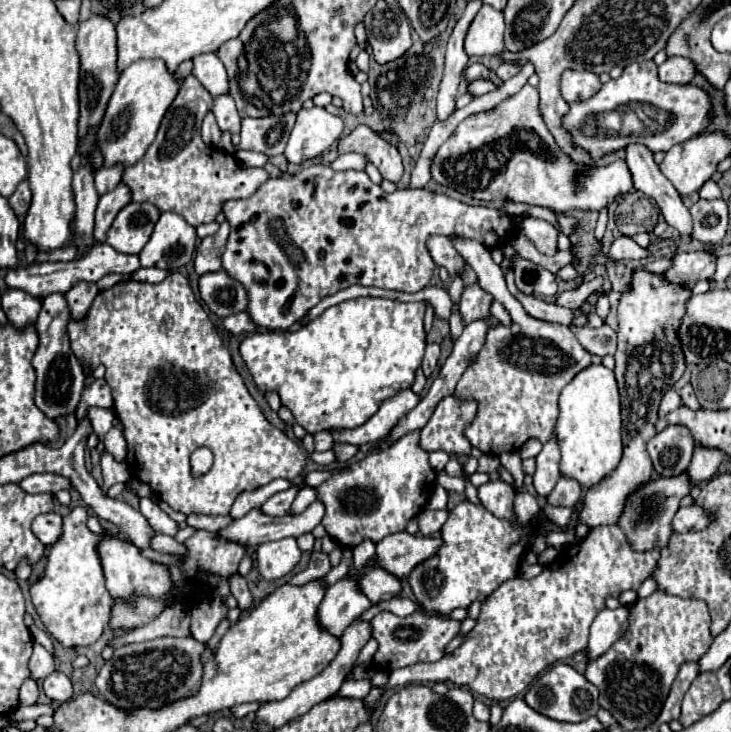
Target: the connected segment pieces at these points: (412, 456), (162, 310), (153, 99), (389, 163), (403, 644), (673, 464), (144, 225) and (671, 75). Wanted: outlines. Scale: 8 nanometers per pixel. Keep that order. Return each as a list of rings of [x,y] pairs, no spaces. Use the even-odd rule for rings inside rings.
[[[410,431],[388,449],[342,467],[316,487],[316,499],[326,507],[322,525],[340,547],[352,549],[364,539],[378,543],[386,535],[404,531],[408,521],[424,511],[436,487],[436,471],[428,463],[428,453],[420,449],[418,437],[420,431]]]
[[[178,271],[156,285],[126,281],[98,293],[88,317],[68,323],[68,335],[72,351],[82,365],[106,365],[106,381],[112,389],[116,417],[128,441],[126,465],[132,479],[148,483],[154,497],[166,501],[174,511],[186,515],[228,515],[240,493],[254,491],[278,477],[292,481],[302,473],[306,465],[304,451],[266,421],[262,409],[232,365],[230,353],[212,321],[196,301],[188,279]],[[198,447],[208,447],[214,453],[214,465],[208,473],[194,477],[190,455]]]
[[[160,59],[134,61],[130,67],[122,71],[116,89],[108,101],[106,115],[98,125],[98,149],[102,151],[102,167],[112,167],[120,163],[128,169],[142,159],[146,147],[150,147],[150,143],[154,141],[158,123],[162,121],[162,115],[174,101],[178,89],[180,83],[174,79],[174,73],[170,73]]]
[[[360,125],[350,135],[342,137],[338,141],[340,153],[364,153],[368,155],[368,161],[378,167],[384,179],[398,183],[402,177],[402,159],[396,147],[392,147],[388,141],[384,141],[378,133],[374,133],[370,127]]]
[[[420,609],[408,617],[398,617],[390,611],[380,611],[372,621],[372,637],[378,641],[378,651],[372,665],[382,671],[394,671],[398,667],[408,667],[418,661],[438,661],[444,655],[444,647],[456,637],[460,621],[448,621],[440,617],[426,617]]]
[[[670,425],[648,443],[648,455],[660,477],[674,477],[688,469],[694,451],[694,439],[686,427]]]
[[[128,203],[116,215],[106,243],[120,253],[138,255],[148,243],[158,217],[160,211],[150,203]]]
[[[668,57],[668,61],[658,65],[658,79],[662,79],[664,83],[686,85],[694,75],[696,75],[694,63],[684,57]]]

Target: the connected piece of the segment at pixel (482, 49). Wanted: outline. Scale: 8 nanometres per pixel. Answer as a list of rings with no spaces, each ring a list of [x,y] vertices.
[[[482,5],[474,21],[468,27],[464,39],[464,51],[468,57],[496,55],[504,49],[504,15],[502,11]]]

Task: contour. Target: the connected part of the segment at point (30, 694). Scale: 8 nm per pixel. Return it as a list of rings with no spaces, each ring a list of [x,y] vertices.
[[[26,679],[22,683],[22,689],[20,689],[20,703],[22,705],[34,705],[36,699],[38,699],[38,681],[34,679]]]

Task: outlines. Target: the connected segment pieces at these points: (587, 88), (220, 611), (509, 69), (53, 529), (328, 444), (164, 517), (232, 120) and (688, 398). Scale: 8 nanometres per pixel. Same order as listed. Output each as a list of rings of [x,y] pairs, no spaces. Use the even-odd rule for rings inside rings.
[[[564,71],[560,81],[560,93],[568,103],[590,99],[600,87],[602,83],[592,71]]]
[[[218,595],[198,603],[192,609],[190,635],[200,643],[208,643],[208,639],[214,635],[218,623],[226,617],[226,613],[228,613],[228,607],[220,601]]]
[[[500,63],[500,67],[496,69],[496,77],[500,79],[500,81],[506,81],[506,79],[510,79],[512,75],[516,75],[520,71],[520,65],[518,63]]]
[[[42,513],[32,521],[32,533],[44,543],[52,545],[62,533],[62,517],[58,513]]]
[[[321,431],[314,435],[315,450],[324,452],[331,449],[334,445],[334,440],[329,431]]]
[[[142,499],[140,501],[140,513],[146,517],[148,525],[164,535],[174,537],[178,533],[178,523],[174,519],[168,517],[168,513],[164,513],[152,499]]]
[[[230,95],[216,97],[212,111],[214,111],[214,115],[218,119],[218,127],[222,131],[240,133],[240,115],[238,115],[236,105],[234,105],[234,99]]]
[[[690,383],[680,389],[680,399],[682,399],[682,403],[688,405],[690,409],[700,409],[700,405],[698,405],[698,401],[696,401],[696,395],[694,395],[694,389],[692,389]]]

